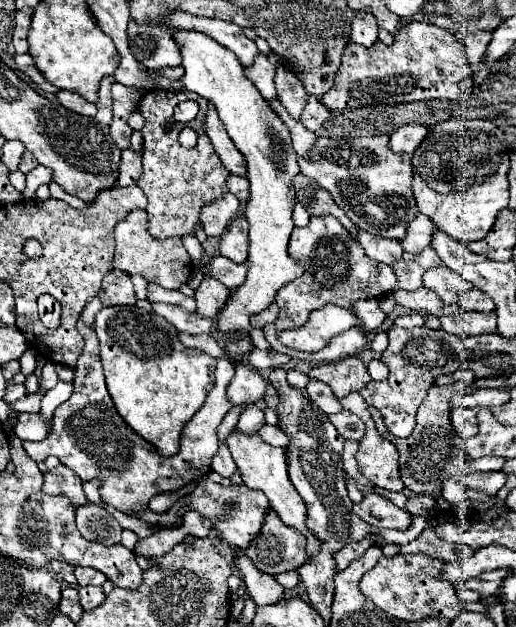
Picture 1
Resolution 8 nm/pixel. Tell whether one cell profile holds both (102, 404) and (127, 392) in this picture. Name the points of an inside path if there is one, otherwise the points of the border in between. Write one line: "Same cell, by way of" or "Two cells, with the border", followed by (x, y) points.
Two cells, with the border (100, 345), (100, 357), (105, 382), (118, 413), (142, 439), (150, 442)

